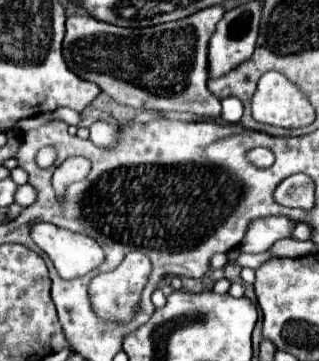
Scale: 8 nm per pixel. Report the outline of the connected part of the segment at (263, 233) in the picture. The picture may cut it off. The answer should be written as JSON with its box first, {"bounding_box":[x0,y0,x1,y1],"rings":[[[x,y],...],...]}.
{"bounding_box":[240,215,296,253],"rings":[[[272,215],[272,217],[260,217],[254,223],[250,223],[242,243],[240,251],[244,253],[264,253],[268,251],[276,241],[290,239],[296,223],[292,219],[286,219],[284,215]]]}

